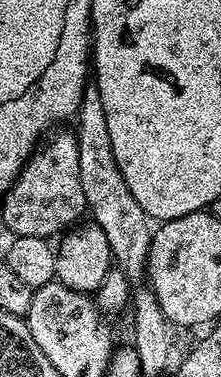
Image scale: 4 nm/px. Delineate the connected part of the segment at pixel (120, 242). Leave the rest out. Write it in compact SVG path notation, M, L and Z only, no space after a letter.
M87 83L82 93L81 106L76 115L74 135L77 140L77 152L80 156L80 182L93 223L102 228L108 240L115 265L125 272L132 282L145 277L150 245L154 239L152 219L136 204L136 198L124 181L123 173L116 164L112 153L112 140L109 139L108 122L105 119L104 104L95 83Z

